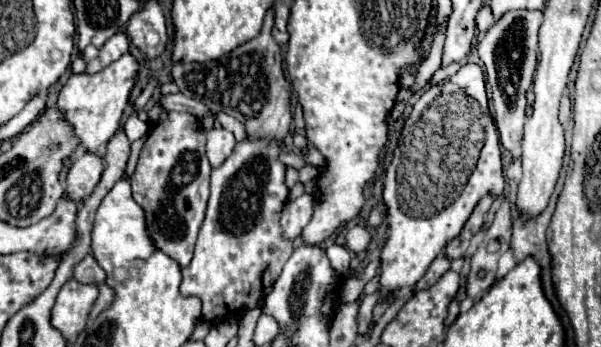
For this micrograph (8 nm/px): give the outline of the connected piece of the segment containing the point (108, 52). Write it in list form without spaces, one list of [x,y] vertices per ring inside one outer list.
[[[116,33],[112,39],[108,39],[108,43],[104,43],[104,45],[100,47],[98,57],[92,59],[92,61],[88,61],[86,73],[96,73],[96,71],[100,71],[102,67],[110,65],[112,61],[116,61],[118,57],[122,57],[122,55],[128,51],[128,45],[130,45],[130,43],[128,43],[126,33]]]

